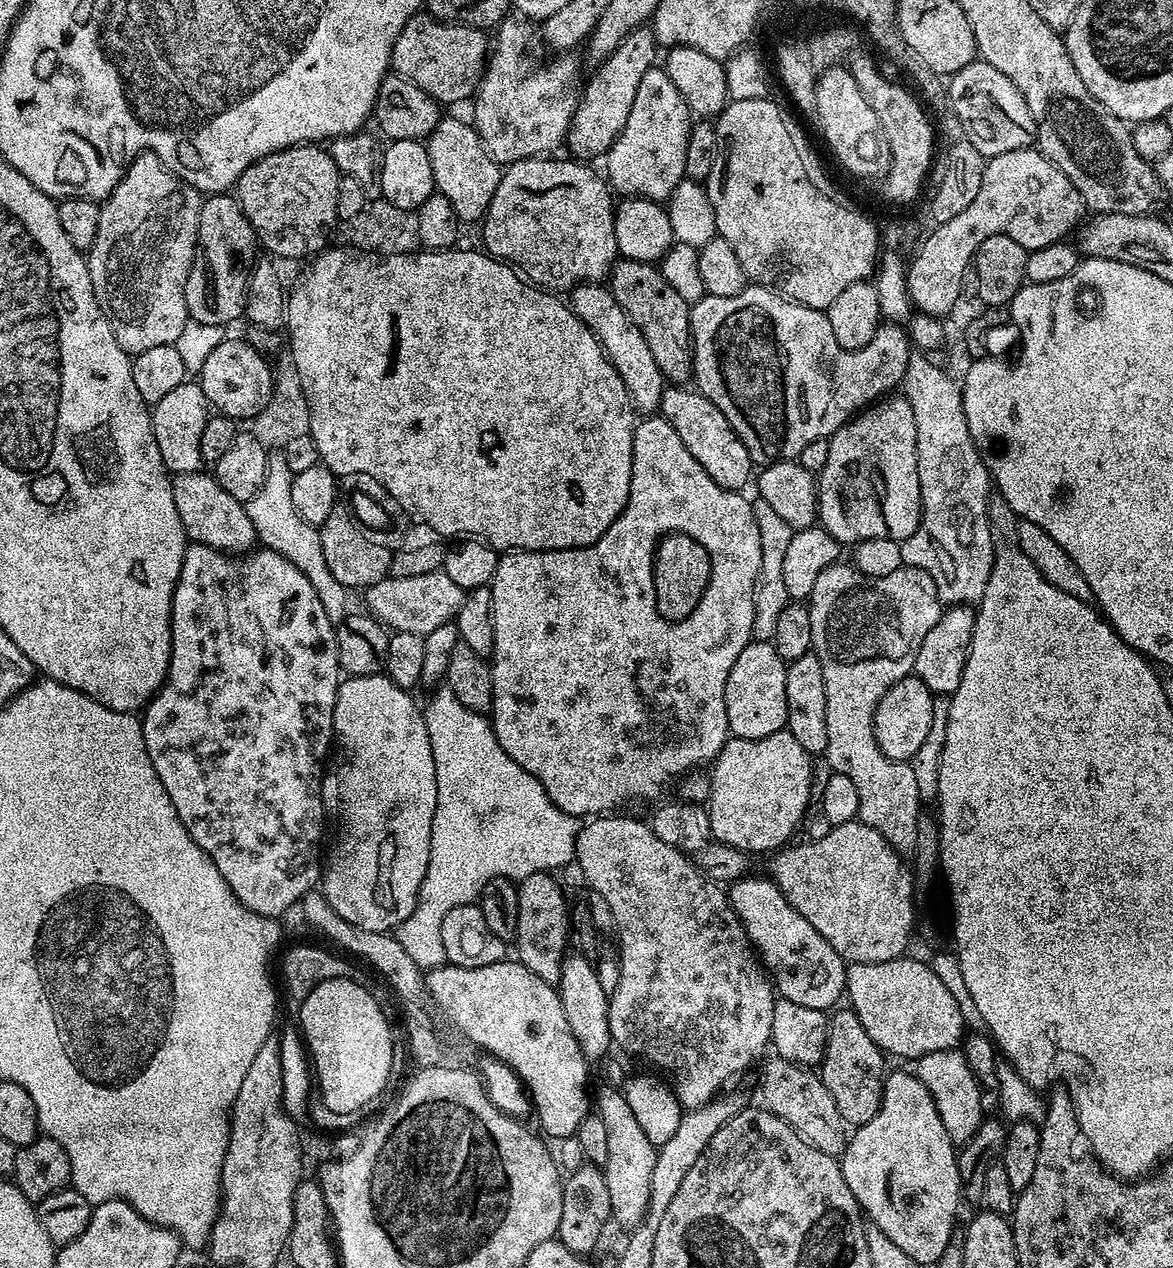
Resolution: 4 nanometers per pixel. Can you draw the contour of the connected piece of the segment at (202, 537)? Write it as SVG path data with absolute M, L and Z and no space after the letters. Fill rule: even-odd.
M207 471L179 474L172 480L174 506L178 506L178 518L182 518L184 535L193 544L205 544L229 554L248 554L257 547L254 522L250 522L248 509L241 501L230 498L217 482L215 475Z

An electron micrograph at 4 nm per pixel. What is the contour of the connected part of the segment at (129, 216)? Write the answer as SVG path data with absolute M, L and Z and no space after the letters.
M142 152L133 160L130 167L125 170L124 176L118 182L115 190L108 195L107 200L100 204L98 238L94 238L94 246L88 249L86 259L90 270L90 282L94 286L94 294L98 298L101 310L106 314L106 318L114 330L114 338L122 346L124 352L135 354L142 350L150 350L154 346L175 344L183 327L190 322L188 307L186 306L186 278L192 273L192 265L198 255L201 203L202 194L198 189L190 186L185 180L179 180L152 152Z

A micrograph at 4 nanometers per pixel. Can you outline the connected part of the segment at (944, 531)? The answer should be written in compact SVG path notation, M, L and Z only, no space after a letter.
M919 350L913 351L906 366L902 395L914 410L920 525L900 549L907 567L926 570L934 578L941 605L972 606L982 598L994 562L988 521L990 473L974 438L970 438L964 393L952 375L927 362L927 355Z

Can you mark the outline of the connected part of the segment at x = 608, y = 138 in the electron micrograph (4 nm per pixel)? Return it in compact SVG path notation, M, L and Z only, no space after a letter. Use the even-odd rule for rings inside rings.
M641 26L626 37L621 44L604 60L595 65L596 73L588 80L588 85L582 88L582 97L579 99L576 113L572 116L572 124L568 128L566 148L571 155L580 162L592 162L595 156L603 157L612 149L612 143L622 134L626 126L626 118L630 118L630 109L634 107L634 94L638 94L638 86L650 70L657 63L656 50L658 43L651 27Z

